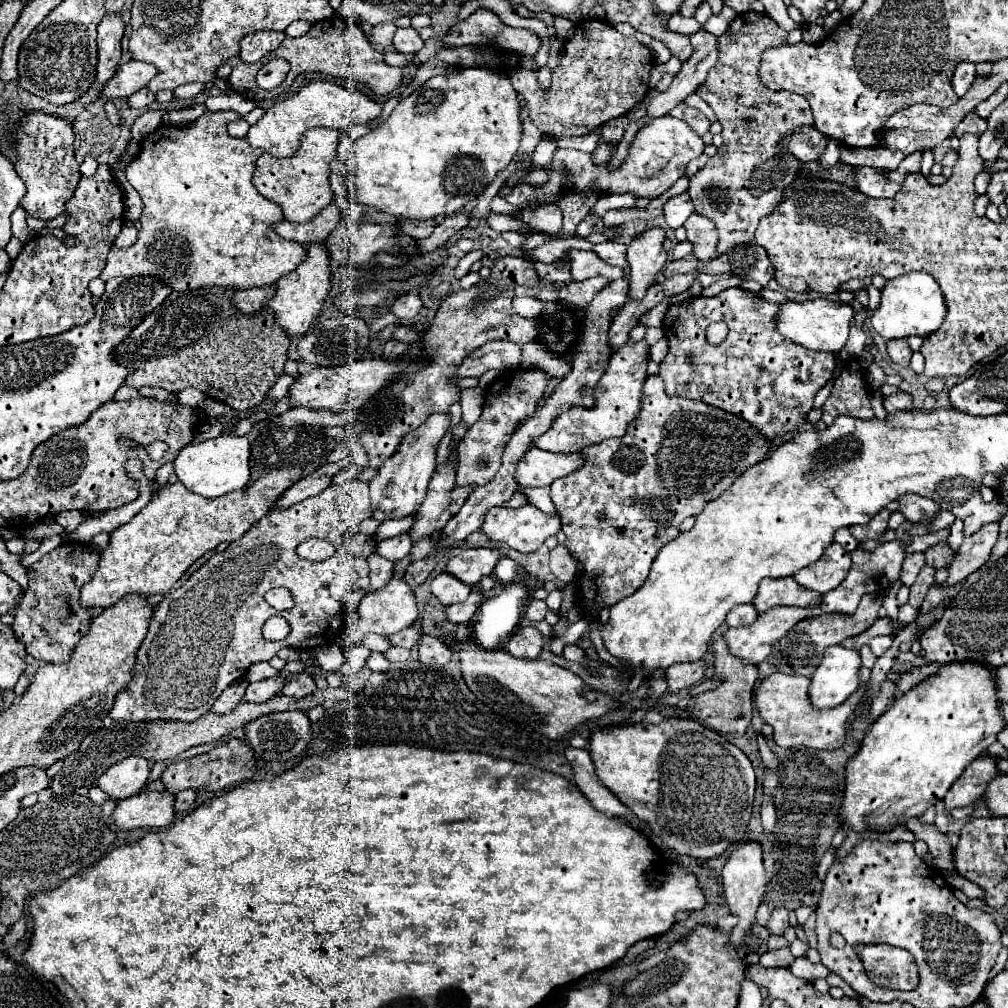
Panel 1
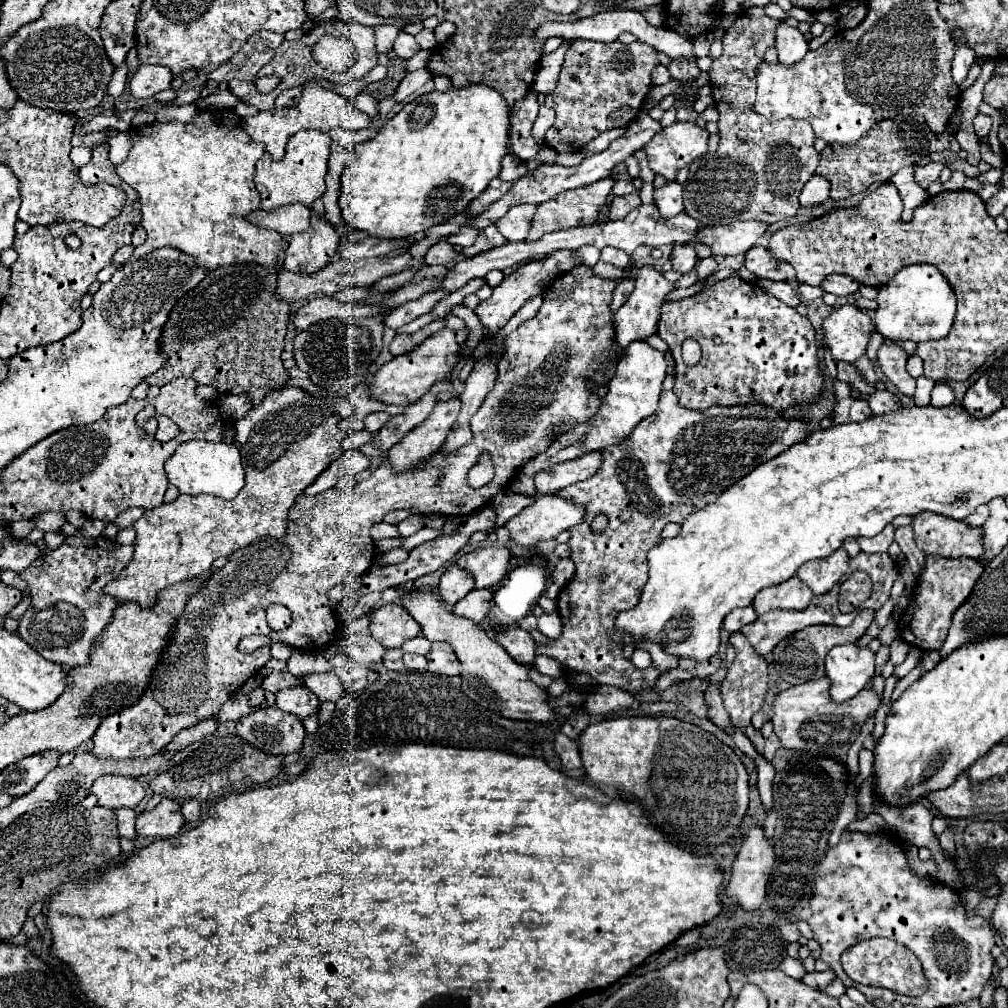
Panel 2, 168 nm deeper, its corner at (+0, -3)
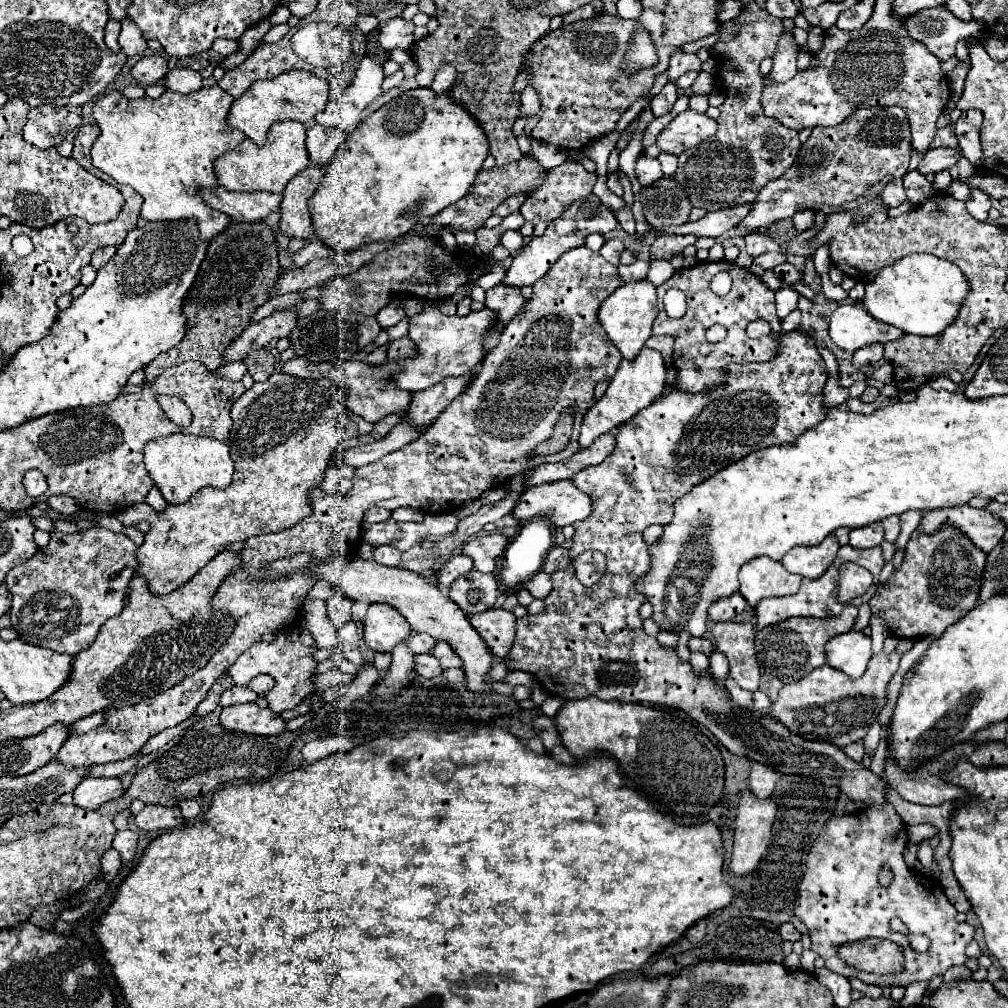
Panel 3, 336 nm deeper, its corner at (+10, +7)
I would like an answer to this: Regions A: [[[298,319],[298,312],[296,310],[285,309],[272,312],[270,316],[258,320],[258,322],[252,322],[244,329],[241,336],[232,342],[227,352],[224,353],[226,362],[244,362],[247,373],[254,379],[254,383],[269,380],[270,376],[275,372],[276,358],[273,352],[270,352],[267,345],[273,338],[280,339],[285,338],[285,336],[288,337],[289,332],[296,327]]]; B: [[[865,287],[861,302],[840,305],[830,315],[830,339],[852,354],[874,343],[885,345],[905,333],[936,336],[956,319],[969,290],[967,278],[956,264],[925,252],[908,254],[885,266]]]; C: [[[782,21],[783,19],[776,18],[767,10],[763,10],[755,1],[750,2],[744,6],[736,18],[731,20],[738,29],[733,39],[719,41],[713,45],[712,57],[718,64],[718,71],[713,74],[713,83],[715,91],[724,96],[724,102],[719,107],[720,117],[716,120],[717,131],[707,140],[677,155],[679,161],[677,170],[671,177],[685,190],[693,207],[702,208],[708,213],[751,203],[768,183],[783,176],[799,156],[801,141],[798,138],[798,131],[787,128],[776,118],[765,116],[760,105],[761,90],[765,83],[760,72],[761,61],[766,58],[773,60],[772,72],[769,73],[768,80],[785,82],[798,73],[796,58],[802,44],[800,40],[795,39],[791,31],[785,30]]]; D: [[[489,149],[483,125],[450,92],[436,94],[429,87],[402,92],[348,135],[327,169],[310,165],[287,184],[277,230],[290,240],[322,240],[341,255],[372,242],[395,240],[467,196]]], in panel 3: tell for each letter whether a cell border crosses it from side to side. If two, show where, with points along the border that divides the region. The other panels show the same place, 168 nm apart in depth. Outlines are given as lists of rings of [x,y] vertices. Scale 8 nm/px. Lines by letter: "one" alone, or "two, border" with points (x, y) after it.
A: two, border (266, 346), (263, 345), (252, 349), (242, 360)
B: two, border (861, 302), (862, 307), (873, 318), (895, 325), (904, 333)
C: two, border (785, 30), (775, 41), (775, 49), (771, 58)
D: two, border (325, 169), (321, 182), (308, 201), (309, 212), (317, 238)

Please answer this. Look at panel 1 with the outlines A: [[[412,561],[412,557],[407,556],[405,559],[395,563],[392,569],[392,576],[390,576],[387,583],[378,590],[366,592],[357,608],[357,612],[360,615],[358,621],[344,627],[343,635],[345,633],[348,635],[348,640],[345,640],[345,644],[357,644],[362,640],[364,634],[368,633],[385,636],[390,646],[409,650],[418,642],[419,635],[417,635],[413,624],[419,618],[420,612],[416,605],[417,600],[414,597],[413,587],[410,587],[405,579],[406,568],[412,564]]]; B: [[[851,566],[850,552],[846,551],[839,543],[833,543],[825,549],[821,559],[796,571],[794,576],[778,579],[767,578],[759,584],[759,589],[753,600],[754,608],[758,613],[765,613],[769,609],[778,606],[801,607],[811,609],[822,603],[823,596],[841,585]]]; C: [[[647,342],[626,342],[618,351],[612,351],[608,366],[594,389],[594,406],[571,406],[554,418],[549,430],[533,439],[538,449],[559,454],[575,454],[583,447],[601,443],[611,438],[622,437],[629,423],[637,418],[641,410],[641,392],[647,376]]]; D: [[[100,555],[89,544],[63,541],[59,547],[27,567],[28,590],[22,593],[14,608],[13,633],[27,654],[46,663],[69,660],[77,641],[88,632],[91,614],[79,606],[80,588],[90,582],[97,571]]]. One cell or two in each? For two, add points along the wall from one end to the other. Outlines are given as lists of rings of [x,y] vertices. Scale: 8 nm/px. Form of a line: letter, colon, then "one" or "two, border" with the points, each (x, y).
A: two, border (412, 626), (402, 628), (385, 636)
B: two, border (793, 576), (803, 586), (818, 592), (822, 596)
C: one
D: one

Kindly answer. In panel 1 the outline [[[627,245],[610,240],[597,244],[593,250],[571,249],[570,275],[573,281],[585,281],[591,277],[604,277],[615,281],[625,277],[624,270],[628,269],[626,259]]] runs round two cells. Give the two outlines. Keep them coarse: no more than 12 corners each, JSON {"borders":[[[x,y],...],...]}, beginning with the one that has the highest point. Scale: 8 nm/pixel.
{"borders":[[[610,240],[593,250],[608,265],[628,269],[627,245]],[[594,250],[568,254],[573,281],[625,277],[608,265]]]}

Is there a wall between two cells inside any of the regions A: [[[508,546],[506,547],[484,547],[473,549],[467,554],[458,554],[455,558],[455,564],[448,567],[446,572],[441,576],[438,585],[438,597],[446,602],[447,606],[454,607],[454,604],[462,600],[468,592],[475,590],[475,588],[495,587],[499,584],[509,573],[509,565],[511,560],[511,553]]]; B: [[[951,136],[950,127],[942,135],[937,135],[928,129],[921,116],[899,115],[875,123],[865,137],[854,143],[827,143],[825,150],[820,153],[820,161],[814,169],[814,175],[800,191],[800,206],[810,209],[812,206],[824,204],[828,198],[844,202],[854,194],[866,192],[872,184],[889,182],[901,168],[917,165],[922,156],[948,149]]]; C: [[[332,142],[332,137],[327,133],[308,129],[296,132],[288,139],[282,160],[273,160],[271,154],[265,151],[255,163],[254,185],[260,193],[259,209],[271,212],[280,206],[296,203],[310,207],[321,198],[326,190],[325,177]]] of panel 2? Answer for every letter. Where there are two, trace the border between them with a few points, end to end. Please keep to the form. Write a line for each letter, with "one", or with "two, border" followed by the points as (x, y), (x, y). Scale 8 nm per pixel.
A: two, border (455, 564), (470, 574), (475, 587)
B: two, border (814, 175), (821, 175), (829, 183), (829, 197)
C: one

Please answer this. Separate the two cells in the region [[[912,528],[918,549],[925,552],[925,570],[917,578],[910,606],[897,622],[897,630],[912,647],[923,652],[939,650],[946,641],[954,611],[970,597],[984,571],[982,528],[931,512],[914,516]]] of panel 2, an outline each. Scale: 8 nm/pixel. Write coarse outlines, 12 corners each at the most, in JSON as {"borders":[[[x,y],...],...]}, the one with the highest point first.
{"borders":[[[921,512],[916,545],[946,558],[985,555],[981,527]],[[925,554],[902,640],[939,650],[954,611],[984,571],[981,559]]]}

